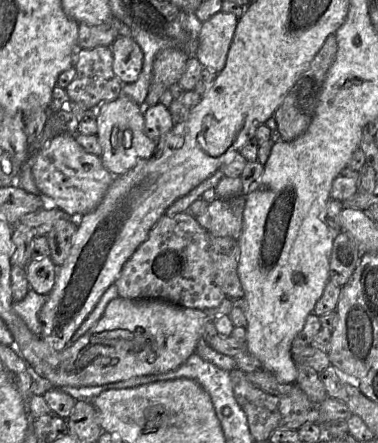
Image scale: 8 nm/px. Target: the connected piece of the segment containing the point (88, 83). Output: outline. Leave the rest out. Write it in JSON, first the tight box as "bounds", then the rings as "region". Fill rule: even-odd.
{"bounds":[65,46,123,109],"region":[[[109,46],[80,49],[74,59],[76,75],[65,88],[71,101],[83,104],[87,109],[97,109],[103,102],[113,101],[122,95],[123,83],[113,72],[113,53]]]}

